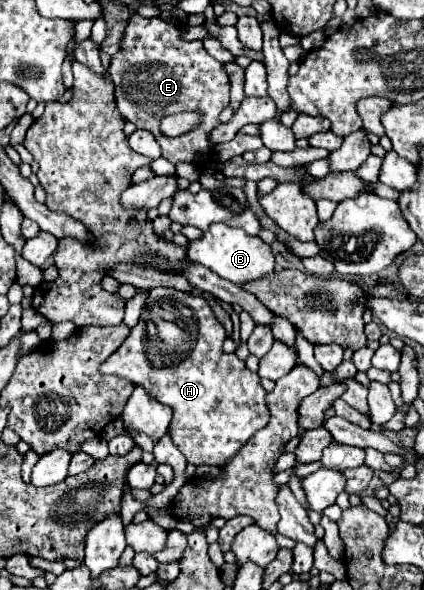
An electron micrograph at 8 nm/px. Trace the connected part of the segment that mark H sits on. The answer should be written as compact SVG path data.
M152 288L148 300L180 300L180 304L192 308L198 320L194 350L168 350L166 342L148 334L146 320L142 318L100 370L144 386L156 400L172 406L172 440L186 456L188 464L224 466L254 432L268 424L270 412L266 406L266 390L262 388L258 374L250 372L236 354L222 352L226 332L204 296L178 292L174 288Z

